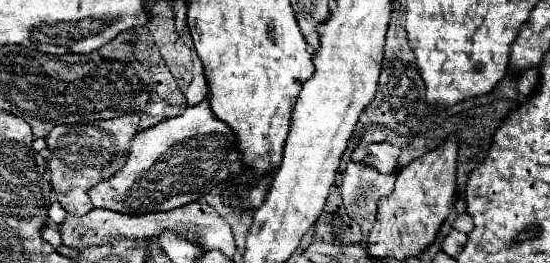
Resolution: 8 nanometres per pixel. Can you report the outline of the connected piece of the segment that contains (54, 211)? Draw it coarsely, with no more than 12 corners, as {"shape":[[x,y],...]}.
{"shape":[[58,201],[48,207],[48,217],[54,225],[66,219],[64,207]]}

